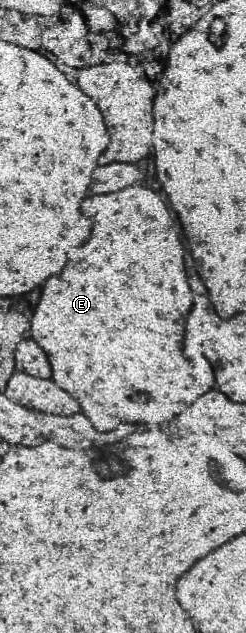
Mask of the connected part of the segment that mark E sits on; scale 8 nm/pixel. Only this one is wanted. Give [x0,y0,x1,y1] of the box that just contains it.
[31,186,216,432]

